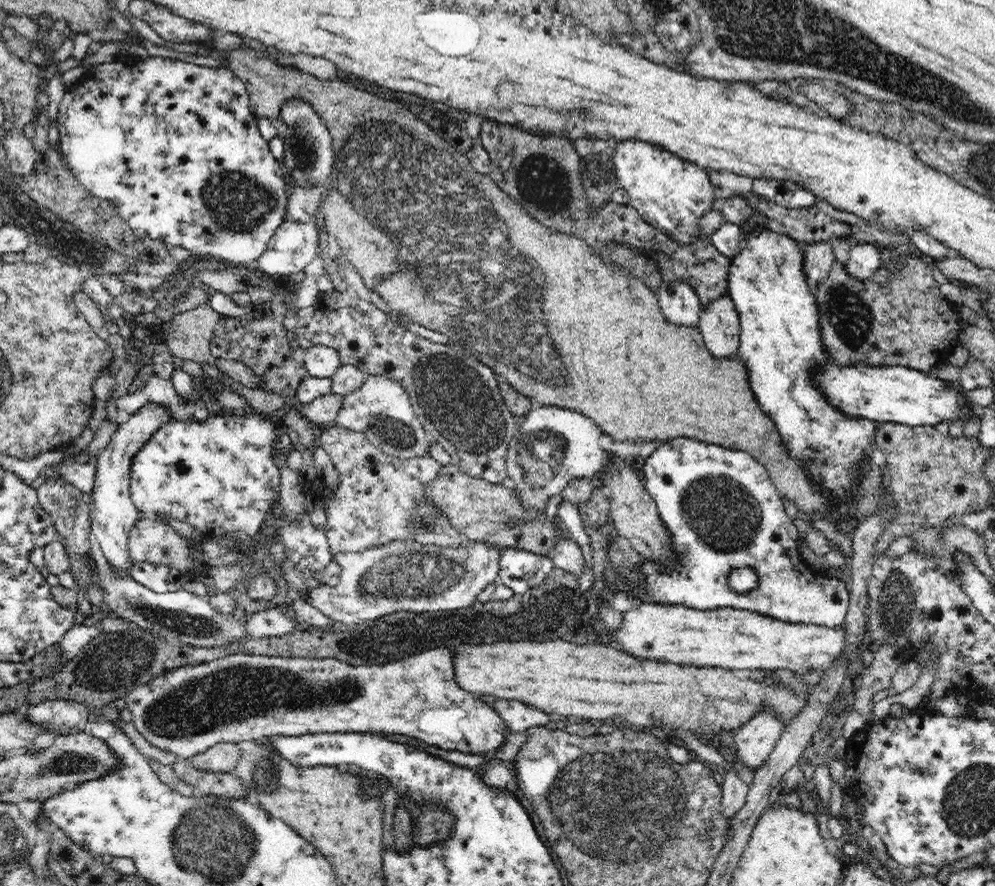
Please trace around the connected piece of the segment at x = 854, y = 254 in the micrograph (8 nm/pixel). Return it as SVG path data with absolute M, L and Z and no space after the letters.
M858 242L849 250L847 270L856 278L870 278L881 264L882 252L877 243Z

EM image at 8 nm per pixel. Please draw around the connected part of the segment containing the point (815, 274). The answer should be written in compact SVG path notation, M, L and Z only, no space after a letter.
M824 241L806 243L803 269L812 293L820 282L824 282L834 262L834 252L830 243Z

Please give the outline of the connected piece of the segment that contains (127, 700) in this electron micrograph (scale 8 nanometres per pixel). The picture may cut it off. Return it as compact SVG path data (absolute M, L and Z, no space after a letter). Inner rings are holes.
M434 648L434 650L424 650L412 656L403 658L395 663L385 665L372 664L366 666L354 666L343 660L335 658L300 658L266 656L266 655L249 655L233 653L225 657L215 659L208 664L196 664L179 666L170 670L166 680L160 684L154 684L154 688L150 690L150 684L142 684L132 689L123 699L124 705L132 715L132 724L134 728L152 744L158 746L168 752L174 753L178 758L189 759L191 756L200 754L208 750L215 744L238 743L242 740L255 741L257 738L282 736L302 736L303 734L314 733L384 733L384 734L404 734L416 740L429 745L434 745L444 750L459 750L468 754L476 754L476 752L488 752L488 750L496 750L502 746L505 741L508 726L502 715L488 704L484 704L482 700L476 700L476 696L472 696L471 691L466 691L459 686L455 678L454 648Z

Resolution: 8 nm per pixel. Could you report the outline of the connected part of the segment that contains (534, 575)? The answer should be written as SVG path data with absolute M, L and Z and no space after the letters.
M502 548L497 583L502 583L515 594L524 594L539 585L552 570L548 554L534 554L526 550Z

